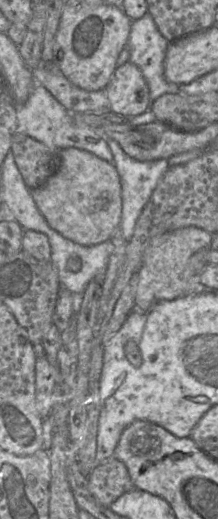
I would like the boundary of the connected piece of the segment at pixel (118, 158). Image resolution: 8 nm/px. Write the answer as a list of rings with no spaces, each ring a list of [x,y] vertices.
[[[111,138],[105,139],[113,155],[113,165],[115,166],[120,177],[122,213],[119,230],[123,238],[129,242],[134,235],[135,225],[139,216],[149,201],[159,180],[169,167],[168,160],[157,159],[152,161],[138,161],[127,155],[115,140]]]

